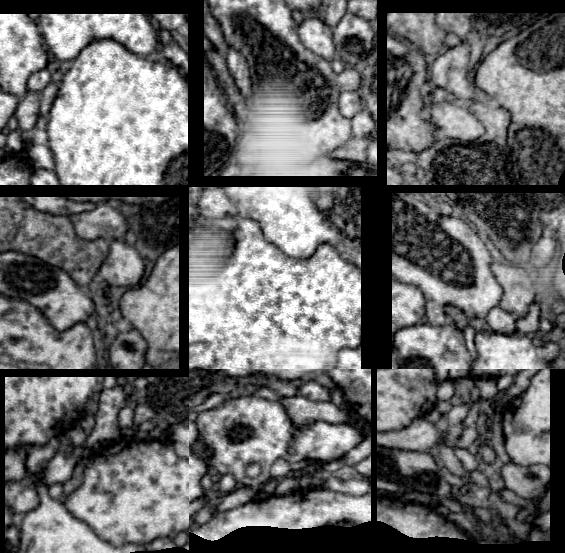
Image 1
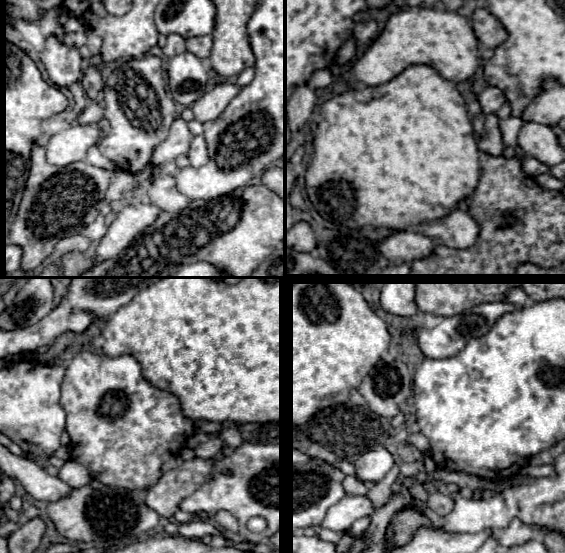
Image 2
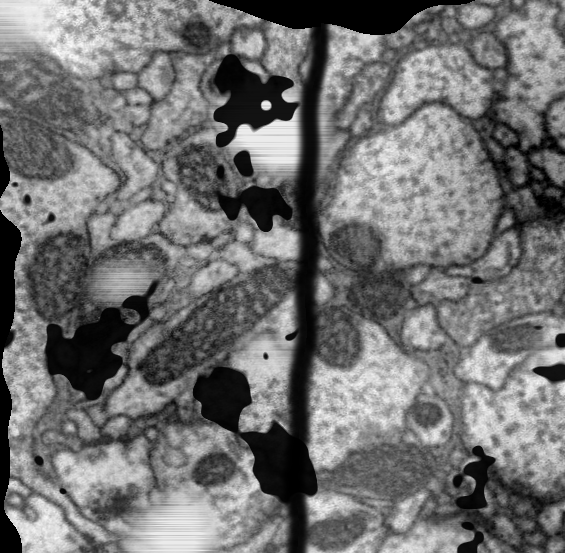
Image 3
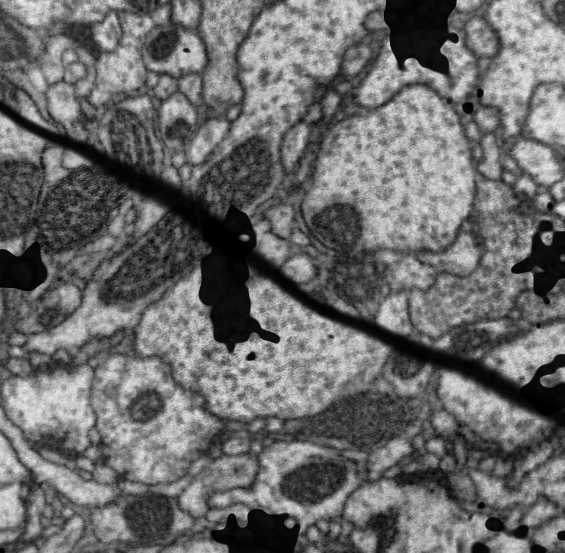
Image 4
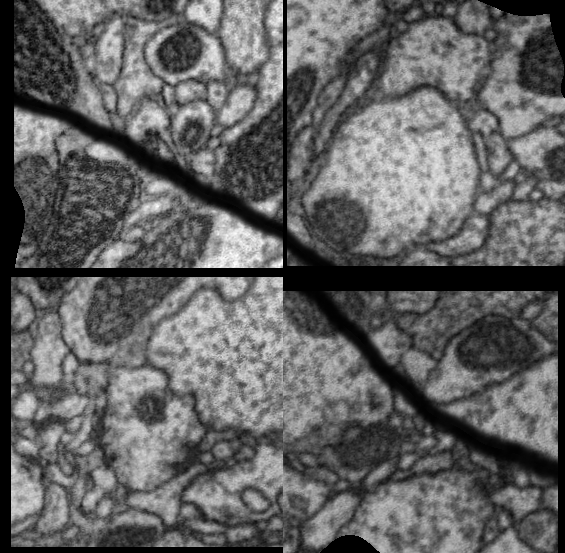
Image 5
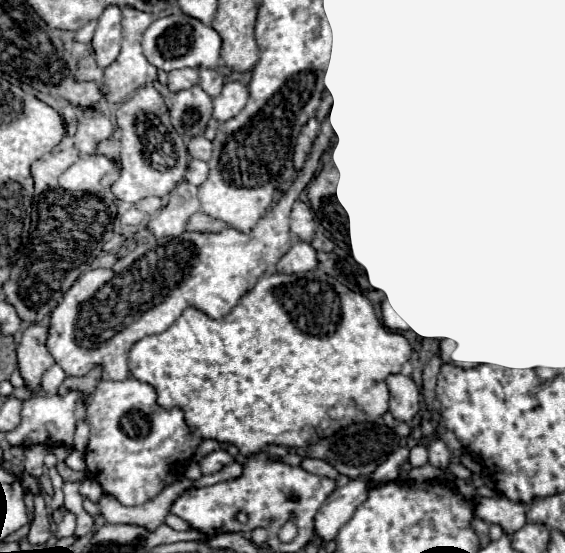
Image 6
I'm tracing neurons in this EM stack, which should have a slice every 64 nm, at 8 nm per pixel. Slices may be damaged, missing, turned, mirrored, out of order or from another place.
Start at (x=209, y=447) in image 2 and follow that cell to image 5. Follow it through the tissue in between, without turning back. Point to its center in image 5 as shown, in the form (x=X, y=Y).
(x=223, y=449)

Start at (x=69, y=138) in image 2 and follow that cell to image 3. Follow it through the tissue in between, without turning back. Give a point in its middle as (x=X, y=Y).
(x=139, y=222)

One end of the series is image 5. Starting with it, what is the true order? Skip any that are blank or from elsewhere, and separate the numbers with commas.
5, 6, 1, 3, 4, 2

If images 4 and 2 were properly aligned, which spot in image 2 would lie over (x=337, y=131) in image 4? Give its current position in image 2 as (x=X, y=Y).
(x=342, y=106)

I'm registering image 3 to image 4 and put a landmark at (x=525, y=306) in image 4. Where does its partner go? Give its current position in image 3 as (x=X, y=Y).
(x=564, y=302)

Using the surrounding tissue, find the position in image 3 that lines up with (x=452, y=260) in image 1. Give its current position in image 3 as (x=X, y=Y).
(x=158, y=364)

